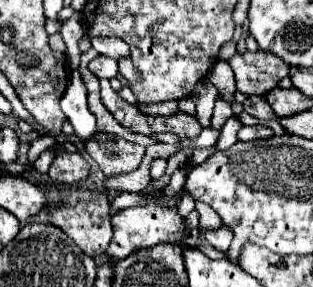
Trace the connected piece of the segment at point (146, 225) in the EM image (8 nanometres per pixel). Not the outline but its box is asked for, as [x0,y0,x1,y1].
[107,202,185,260]

